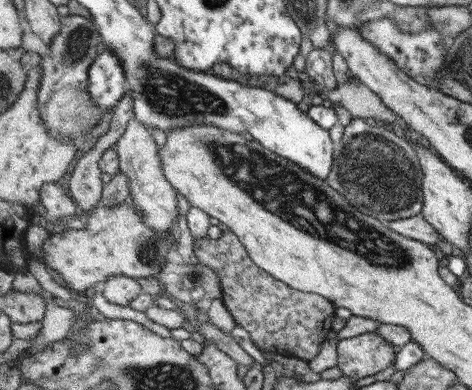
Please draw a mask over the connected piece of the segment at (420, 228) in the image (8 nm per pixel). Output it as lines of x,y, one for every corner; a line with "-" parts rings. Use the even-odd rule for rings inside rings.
420,212
416,216
403,218
400,220
387,221
391,230
402,234
406,238
412,238
428,246
437,249
437,244
442,240
442,236
434,229
434,226
423,217

